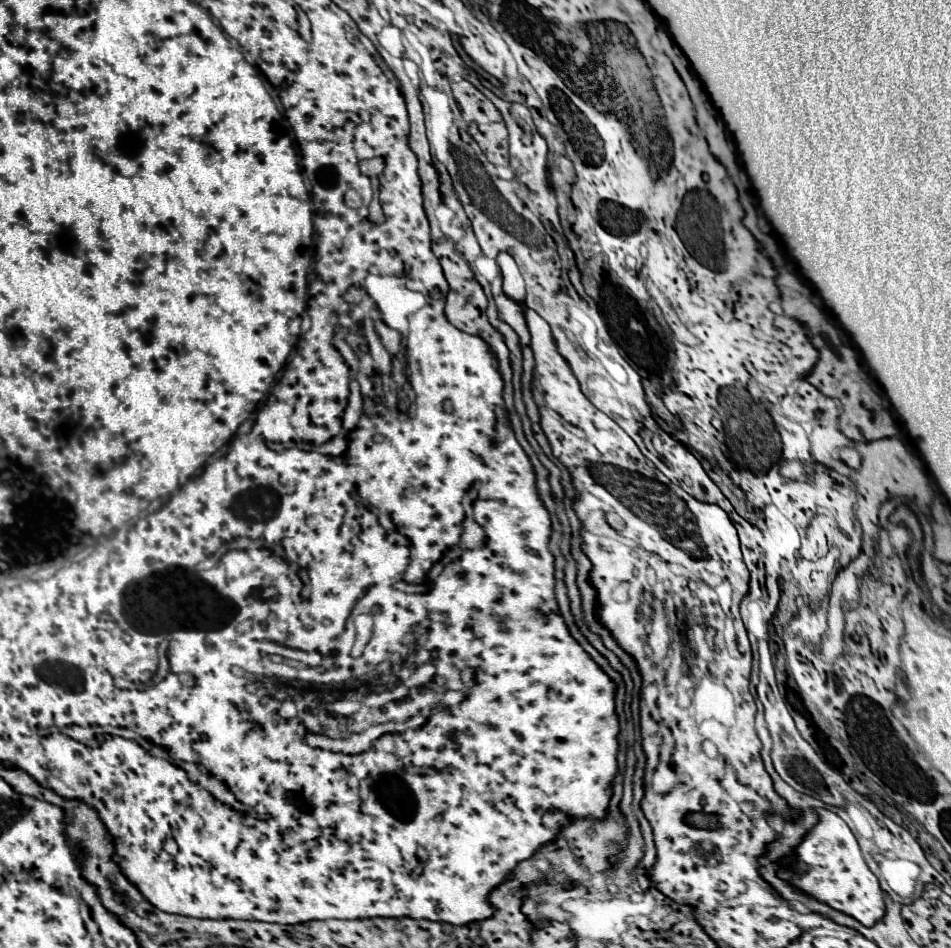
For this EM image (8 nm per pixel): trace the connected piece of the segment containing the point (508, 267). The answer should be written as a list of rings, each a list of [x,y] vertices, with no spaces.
[[[502,252],[502,254],[498,254],[498,264],[500,264],[502,276],[504,276],[504,292],[510,298],[522,302],[524,296],[526,296],[526,292],[524,292],[524,280],[520,276],[520,270],[518,270],[514,258],[510,254]]]

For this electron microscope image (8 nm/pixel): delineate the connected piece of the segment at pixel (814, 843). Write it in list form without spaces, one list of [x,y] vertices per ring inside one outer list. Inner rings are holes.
[[[820,808],[820,822],[808,832],[804,842],[798,846],[798,860],[804,864],[802,870],[780,868],[778,876],[792,882],[798,890],[808,892],[820,902],[854,916],[864,926],[872,926],[884,916],[884,900],[882,890],[878,886],[878,878],[866,866],[860,846],[848,828],[848,824],[834,812]]]

